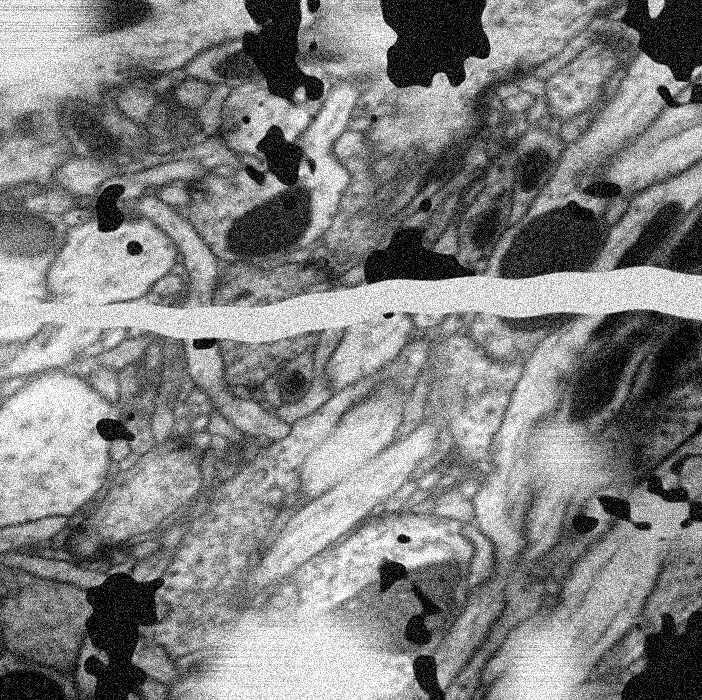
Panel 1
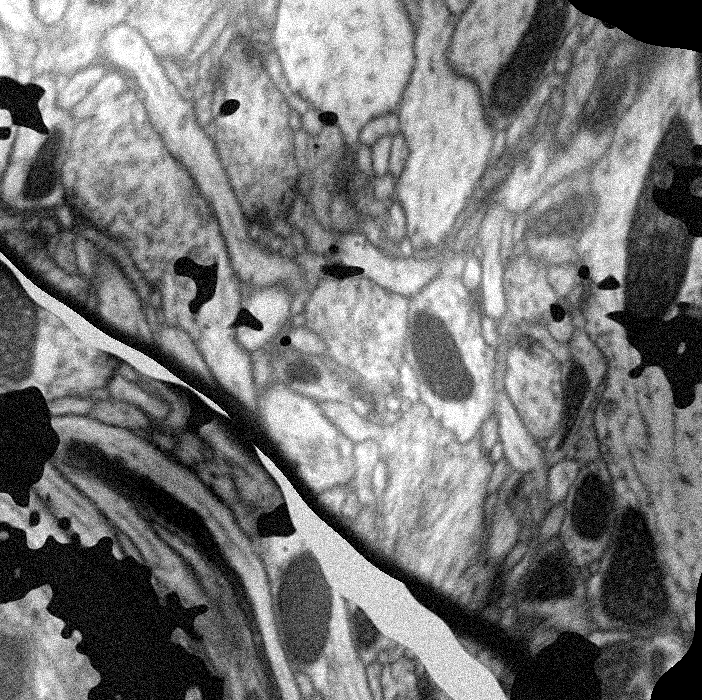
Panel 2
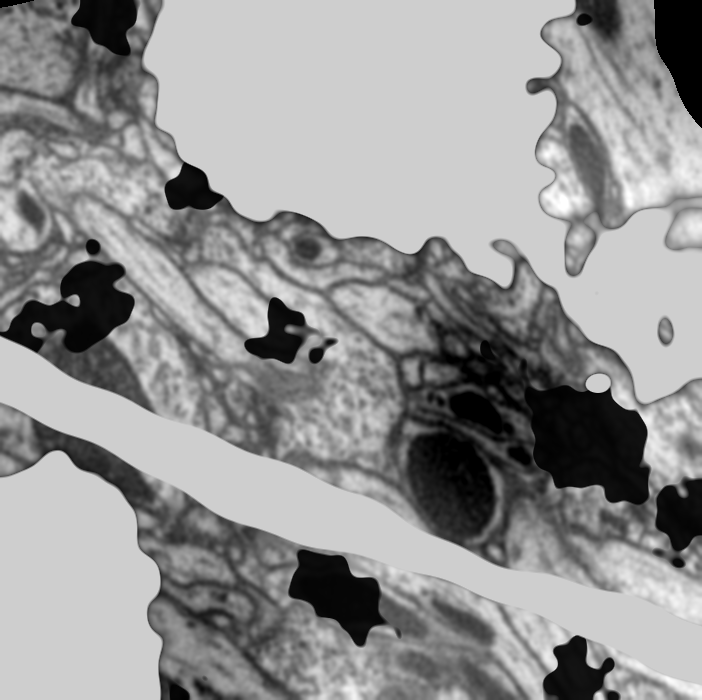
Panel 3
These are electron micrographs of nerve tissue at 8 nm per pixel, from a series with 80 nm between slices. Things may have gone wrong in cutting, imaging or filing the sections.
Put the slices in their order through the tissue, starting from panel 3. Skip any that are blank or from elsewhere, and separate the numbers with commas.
3, 1, 2

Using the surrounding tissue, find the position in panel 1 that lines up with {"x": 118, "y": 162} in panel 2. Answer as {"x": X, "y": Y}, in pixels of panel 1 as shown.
{"x": 196, "y": 601}

